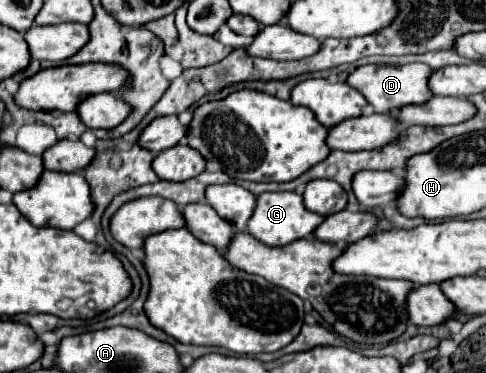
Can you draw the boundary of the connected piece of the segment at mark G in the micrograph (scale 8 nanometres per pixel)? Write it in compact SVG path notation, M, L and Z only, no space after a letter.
M293 191L261 193L261 195L257 195L255 211L253 211L251 219L247 221L247 229L261 243L271 245L271 247L281 247L281 245L287 245L287 243L291 243L295 239L303 239L303 237L311 235L313 229L323 219L325 219L323 215L317 215L317 213L311 213L311 211L305 209L303 197L299 193L293 193Z

